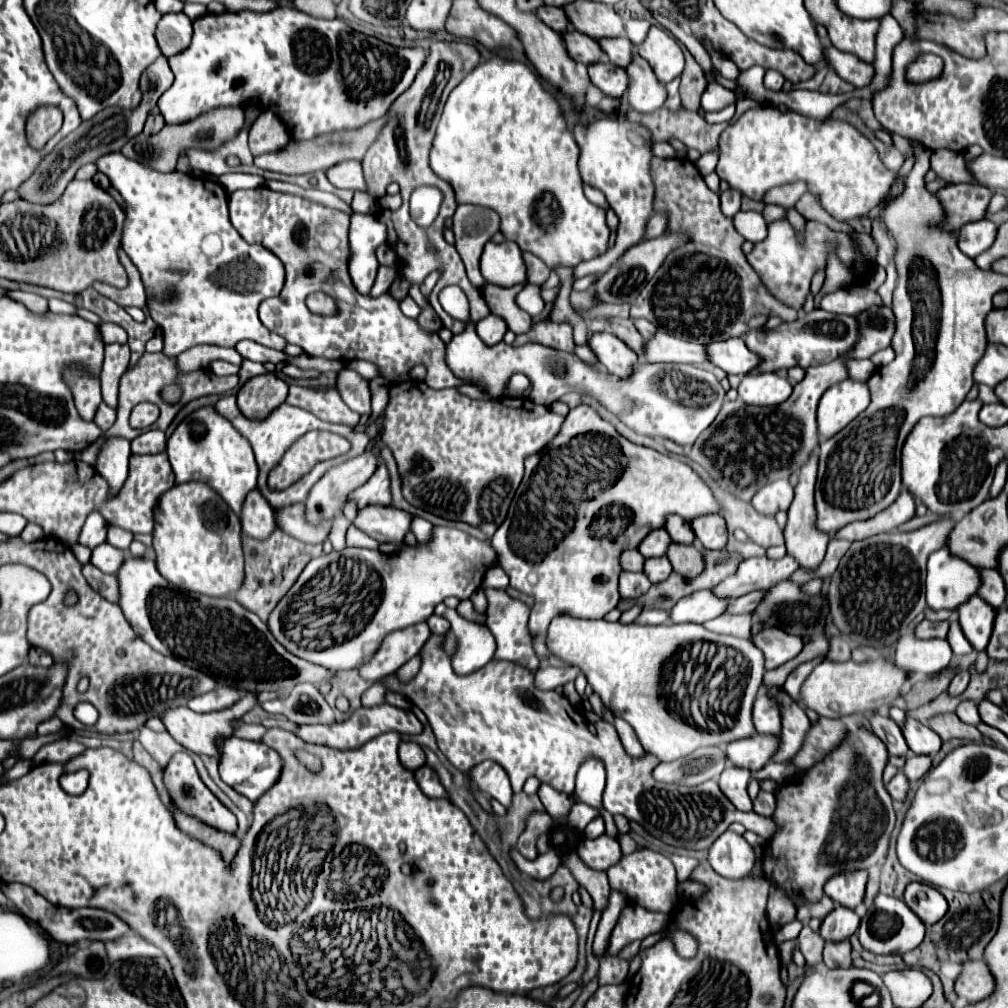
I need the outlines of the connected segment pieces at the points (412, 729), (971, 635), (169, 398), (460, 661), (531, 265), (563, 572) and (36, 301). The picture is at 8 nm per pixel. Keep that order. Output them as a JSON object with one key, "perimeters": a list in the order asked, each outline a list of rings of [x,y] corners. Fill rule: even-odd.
{"perimeters":[[[[378,705],[372,709],[364,709],[360,707],[358,711],[354,711],[346,721],[342,723],[332,723],[332,725],[298,725],[296,727],[296,735],[300,739],[304,739],[306,743],[316,743],[316,745],[326,745],[326,747],[338,747],[342,749],[356,749],[362,747],[364,743],[368,743],[370,739],[386,733],[386,731],[400,731],[404,735],[416,735],[420,733],[420,721],[412,711],[404,711],[392,705]]],[[[974,595],[968,603],[958,607],[958,621],[962,625],[962,631],[966,639],[972,643],[976,651],[984,651],[988,645],[988,639],[992,637],[992,627],[996,621],[996,609],[988,607],[984,599]]],[[[172,383],[172,385],[164,387],[164,391],[162,391],[162,399],[164,399],[166,403],[176,405],[176,403],[180,401],[180,397],[182,397],[182,391],[180,391],[180,385],[178,385],[178,383]]],[[[444,603],[438,604],[434,613],[450,621],[450,632],[458,641],[456,655],[452,659],[452,667],[458,675],[474,673],[492,659],[496,641],[492,639],[492,633],[486,625],[470,621],[466,621],[464,625],[464,619],[456,613],[456,609],[448,609]]],[[[524,253],[524,261],[526,261],[526,267],[528,267],[528,283],[544,285],[544,281],[550,275],[550,269],[542,267],[542,259],[538,259],[532,253]]],[[[578,405],[570,409],[560,433],[552,439],[552,443],[544,447],[544,451],[530,455],[526,459],[526,473],[510,505],[508,517],[492,537],[492,547],[496,551],[500,567],[504,565],[509,585],[534,599],[534,605],[530,607],[528,629],[538,659],[544,663],[548,657],[552,657],[552,653],[546,647],[546,631],[556,615],[602,619],[608,611],[612,611],[618,605],[620,601],[618,577],[622,573],[620,567],[622,551],[636,549],[642,543],[644,535],[662,529],[664,519],[668,515],[680,515],[686,521],[692,521],[700,515],[712,515],[712,513],[722,513],[722,503],[714,497],[712,489],[702,481],[702,477],[690,465],[670,455],[658,453],[654,449],[630,443],[612,427],[612,423],[604,421],[598,415],[598,411],[592,409],[590,405]],[[582,433],[604,433],[610,437],[616,435],[616,439],[612,437],[612,443],[604,443],[604,439],[592,439],[592,435],[584,435],[584,439],[574,439],[576,435]],[[598,521],[614,525],[606,525],[612,529],[600,529],[600,535],[598,529],[584,529],[592,527],[592,523]]],[[[6,291],[6,295],[14,301],[20,301],[24,303],[30,311],[36,311],[36,313],[44,313],[48,311],[48,301],[40,295],[34,295],[34,293],[24,293],[24,291]]]]}

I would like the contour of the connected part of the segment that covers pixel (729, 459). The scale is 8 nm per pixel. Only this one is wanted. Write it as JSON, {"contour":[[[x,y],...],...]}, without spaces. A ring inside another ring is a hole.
{"contour":[[[874,305],[862,311],[856,321],[860,337],[852,351],[840,355],[840,359],[834,359],[832,363],[808,367],[806,377],[794,387],[794,393],[786,403],[780,403],[776,407],[746,405],[740,399],[724,403],[712,427],[708,427],[704,435],[700,435],[690,453],[690,457],[700,463],[722,489],[734,493],[744,501],[750,501],[760,487],[776,479],[786,479],[790,477],[790,473],[798,471],[804,465],[804,461],[818,445],[816,407],[822,393],[848,377],[848,359],[870,359],[876,351],[888,347],[892,343],[892,335],[896,333],[894,311],[888,305]],[[872,315],[882,315],[882,319],[868,319]],[[886,327],[890,329],[888,333]]]}

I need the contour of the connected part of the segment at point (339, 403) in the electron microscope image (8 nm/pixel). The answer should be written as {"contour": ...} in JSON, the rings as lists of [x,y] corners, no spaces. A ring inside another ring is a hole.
{"contour":[[[290,385],[290,393],[286,403],[294,407],[302,407],[316,417],[332,423],[344,423],[344,425],[356,425],[360,415],[356,411],[350,411],[350,407],[340,399],[340,393],[336,389],[310,389],[304,385]]]}

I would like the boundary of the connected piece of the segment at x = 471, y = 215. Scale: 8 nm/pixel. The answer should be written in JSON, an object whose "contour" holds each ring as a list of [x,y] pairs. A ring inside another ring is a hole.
{"contour":[[[458,205],[454,213],[456,251],[460,253],[466,275],[476,287],[484,287],[486,279],[480,273],[480,255],[490,237],[500,229],[500,217],[496,211],[480,205]]]}

